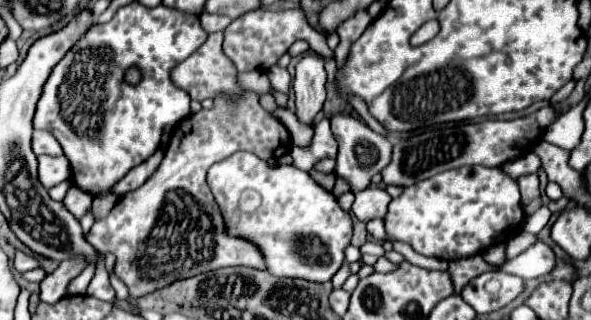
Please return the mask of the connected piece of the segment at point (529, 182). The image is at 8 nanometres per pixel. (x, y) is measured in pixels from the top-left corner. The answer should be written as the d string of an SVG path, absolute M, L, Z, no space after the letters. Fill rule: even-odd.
M537 174L519 176L517 184L521 188L521 202L523 202L523 206L527 206L533 198L539 196L539 178L537 178Z

